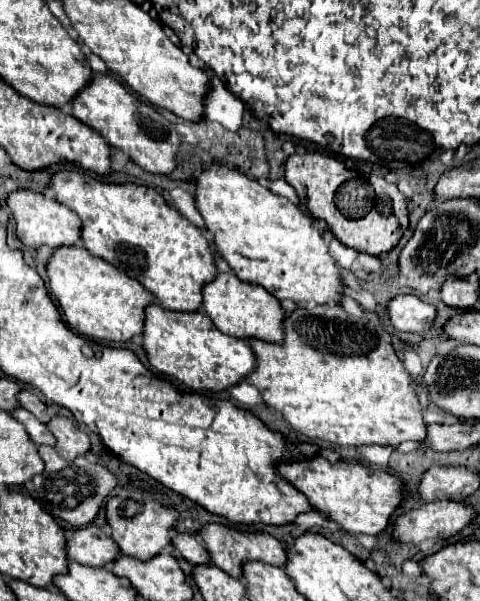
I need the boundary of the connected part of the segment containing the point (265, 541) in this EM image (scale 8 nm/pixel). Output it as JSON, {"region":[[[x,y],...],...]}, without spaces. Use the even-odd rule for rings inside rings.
{"region":[[[207,524],[201,528],[199,538],[205,542],[213,564],[233,578],[241,578],[243,564],[253,562],[253,560],[261,560],[271,566],[285,566],[285,546],[277,538],[265,532],[241,532],[223,524]]]}

